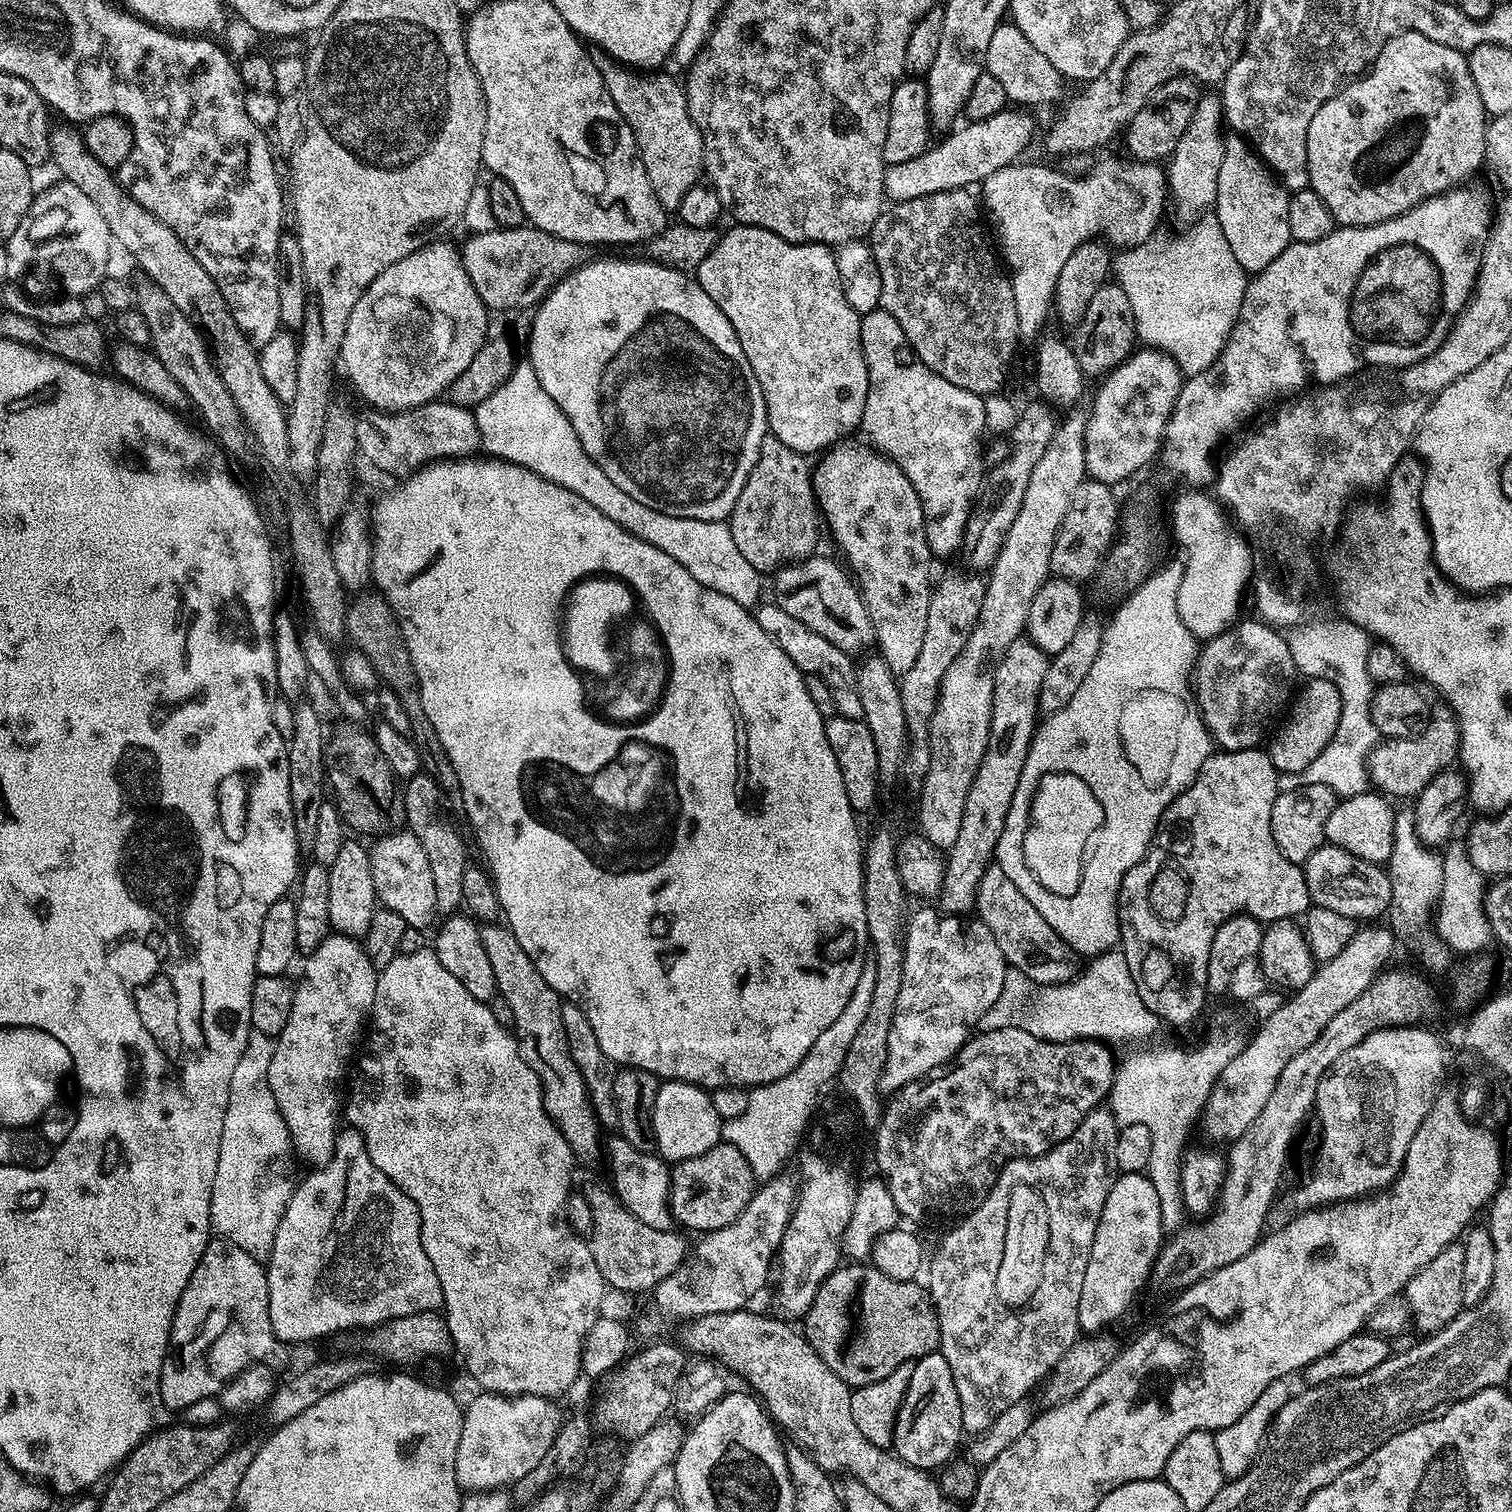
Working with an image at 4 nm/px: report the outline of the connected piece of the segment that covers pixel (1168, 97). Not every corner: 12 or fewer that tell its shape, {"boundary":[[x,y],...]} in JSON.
{"boundary":[[1191,77],[1163,84],[1124,134],[1133,159],[1171,157],[1200,99]]}

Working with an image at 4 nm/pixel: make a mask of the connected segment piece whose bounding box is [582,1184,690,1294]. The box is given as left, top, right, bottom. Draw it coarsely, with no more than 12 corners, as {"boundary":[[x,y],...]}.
{"boundary":[[588,1184],[600,1280],[651,1293],[689,1255],[679,1231],[638,1222]]}

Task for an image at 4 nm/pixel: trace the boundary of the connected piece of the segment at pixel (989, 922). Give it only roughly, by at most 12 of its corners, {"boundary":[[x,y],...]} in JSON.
{"boundary":[[994,862],[975,915],[1039,985],[1077,979],[1078,954]]}

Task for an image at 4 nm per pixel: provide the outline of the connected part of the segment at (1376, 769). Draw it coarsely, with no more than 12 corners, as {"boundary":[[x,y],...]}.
{"boundary":[[1443,702],[1411,740],[1385,739],[1368,758],[1385,797],[1419,796],[1460,751]]}

